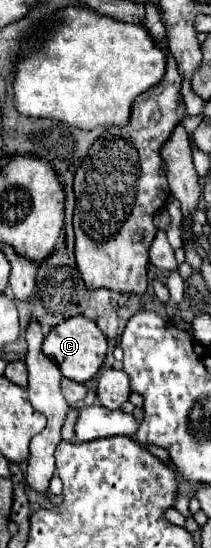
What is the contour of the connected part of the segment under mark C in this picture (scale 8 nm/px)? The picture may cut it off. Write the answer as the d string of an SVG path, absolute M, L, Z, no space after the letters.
M75 316L75 318L67 318L65 322L57 324L49 332L49 336L43 342L43 352L47 358L51 358L57 364L57 368L61 370L61 376L75 380L75 382L87 382L97 374L97 370L101 368L105 360L107 338L97 328L95 322L87 320L85 316Z

